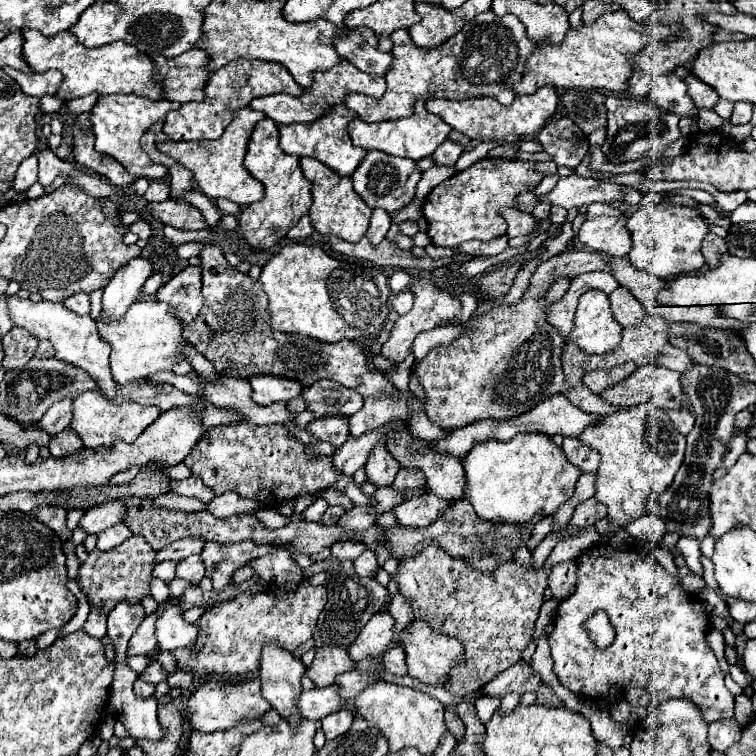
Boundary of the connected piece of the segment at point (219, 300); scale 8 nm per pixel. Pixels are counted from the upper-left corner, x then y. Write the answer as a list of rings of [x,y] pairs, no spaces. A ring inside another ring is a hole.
[[[216,242],[204,244],[200,256],[202,260],[202,296],[204,304],[198,316],[184,326],[184,340],[192,344],[204,358],[208,358],[216,372],[246,378],[254,374],[274,374],[290,380],[298,380],[304,388],[314,384],[314,380],[336,380],[342,386],[362,394],[386,394],[390,398],[398,396],[398,390],[390,378],[370,366],[368,354],[356,340],[340,342],[318,342],[310,336],[282,334],[270,328],[268,316],[268,296],[260,292],[260,282],[252,280],[248,274],[236,272]]]

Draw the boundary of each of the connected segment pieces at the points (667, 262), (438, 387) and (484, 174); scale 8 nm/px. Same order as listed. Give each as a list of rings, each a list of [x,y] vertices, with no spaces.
[[[668,202],[640,206],[628,218],[626,228],[630,230],[634,242],[628,260],[638,270],[644,270],[656,278],[666,278],[670,274],[698,270],[704,266],[704,256],[700,252],[700,246],[708,232],[708,222],[700,216],[698,210],[690,206],[668,204]]]
[[[566,250],[546,262],[540,262],[534,268],[530,284],[518,304],[494,306],[490,312],[474,314],[466,324],[462,324],[464,332],[460,332],[450,346],[436,346],[430,350],[414,368],[414,374],[426,394],[424,410],[430,422],[452,430],[464,428],[466,424],[482,418],[512,418],[532,410],[536,404],[558,392],[566,392],[570,402],[588,414],[606,416],[620,410],[608,408],[600,396],[592,394],[584,386],[576,388],[574,394],[568,384],[564,384],[560,364],[564,338],[550,322],[546,322],[548,304],[544,300],[552,282],[560,278],[576,278],[592,270],[608,270],[608,258],[610,256],[604,254],[602,260],[596,252]]]
[[[484,158],[470,168],[454,174],[438,184],[424,200],[422,214],[428,220],[428,236],[432,244],[454,248],[466,240],[492,240],[504,236],[506,220],[498,214],[504,206],[514,206],[516,196],[524,190],[534,190],[542,174],[532,168],[532,162]]]

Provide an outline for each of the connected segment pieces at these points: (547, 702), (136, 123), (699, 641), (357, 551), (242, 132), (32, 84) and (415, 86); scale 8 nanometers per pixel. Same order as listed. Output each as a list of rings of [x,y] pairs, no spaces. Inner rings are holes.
[[[542,684],[542,686],[536,690],[536,694],[538,694],[538,700],[536,700],[536,702],[544,704],[544,706],[560,706],[560,700],[554,696],[554,692],[552,692],[550,686]]]
[[[112,94],[112,96],[100,96],[90,110],[90,122],[92,122],[92,132],[96,136],[96,152],[106,154],[114,160],[118,160],[128,172],[132,172],[136,178],[164,178],[168,170],[160,164],[154,164],[148,154],[140,148],[140,138],[142,134],[158,120],[164,120],[164,116],[172,110],[180,108],[180,104],[170,102],[170,100],[148,100],[140,98],[134,94]]]
[[[600,543],[576,558],[578,580],[574,592],[564,598],[556,612],[554,630],[548,636],[550,654],[554,660],[554,672],[560,678],[562,686],[570,692],[584,698],[606,698],[612,688],[630,690],[646,688],[658,700],[666,698],[684,698],[696,704],[702,710],[704,722],[712,724],[724,718],[734,716],[734,696],[724,686],[724,674],[718,666],[718,658],[706,642],[710,630],[708,616],[700,598],[696,600],[684,592],[680,578],[668,574],[654,556],[642,556],[635,550],[619,550],[607,543]],[[596,610],[604,610],[610,618],[610,624],[616,630],[616,640],[606,650],[596,650],[590,642],[586,630],[582,628],[584,620]],[[630,648],[668,648],[668,650],[630,650]]]
[[[346,540],[346,542],[336,542],[330,546],[332,550],[332,556],[334,558],[340,558],[340,560],[356,560],[364,550],[366,546],[362,542],[354,542],[354,540]]]
[[[240,108],[234,112],[232,122],[224,130],[224,134],[216,140],[190,140],[190,142],[174,142],[174,140],[164,140],[156,142],[156,148],[168,156],[172,156],[178,164],[188,168],[194,176],[194,182],[202,194],[208,198],[228,198],[236,204],[252,204],[264,196],[262,184],[250,176],[250,172],[244,168],[242,160],[246,156],[246,146],[248,146],[248,136],[252,134],[252,128],[256,122],[266,118],[260,112],[252,112],[250,108]]]
[[[2,68],[12,80],[16,80],[20,84],[20,88],[24,90],[24,94],[30,94],[30,96],[36,96],[36,98],[42,98],[46,94],[56,94],[56,88],[60,86],[60,72],[56,70],[46,70],[42,74],[36,74],[36,72],[30,72],[30,74],[24,74],[20,70],[12,70],[12,68]]]
[[[492,10],[482,12],[476,16],[476,20],[470,20],[468,24],[464,24],[464,28],[448,38],[444,44],[440,44],[438,48],[416,48],[416,44],[412,44],[408,30],[400,28],[396,32],[392,32],[390,36],[394,48],[392,48],[392,56],[394,62],[386,72],[386,92],[382,98],[374,98],[374,96],[364,96],[364,94],[346,94],[344,96],[344,106],[348,106],[350,110],[354,110],[362,120],[368,122],[384,122],[384,120],[394,120],[394,118],[404,118],[412,114],[414,102],[416,100],[428,100],[428,98],[450,98],[450,100],[466,100],[466,98],[482,98],[482,96],[492,96],[496,98],[500,104],[508,106],[514,100],[514,92],[510,90],[510,84],[522,80],[524,74],[524,62],[530,56],[532,48],[536,48],[536,44],[532,44],[532,40],[526,36],[526,28],[524,24],[512,16],[496,16]]]

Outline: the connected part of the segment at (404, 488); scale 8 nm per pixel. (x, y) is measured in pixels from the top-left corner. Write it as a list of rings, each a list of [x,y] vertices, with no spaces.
[[[400,468],[396,480],[392,482],[394,488],[398,488],[400,492],[406,492],[408,498],[416,496],[416,490],[426,486],[424,482],[424,474],[420,470],[406,470],[406,468]]]

